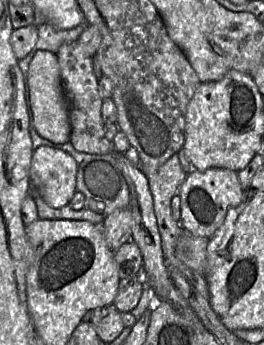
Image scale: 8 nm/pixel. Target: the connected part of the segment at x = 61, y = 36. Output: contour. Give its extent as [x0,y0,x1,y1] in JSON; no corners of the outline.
[18,20,91,84]

